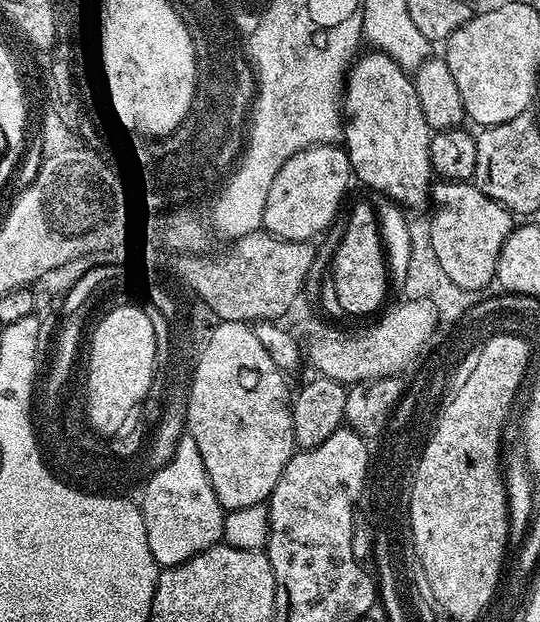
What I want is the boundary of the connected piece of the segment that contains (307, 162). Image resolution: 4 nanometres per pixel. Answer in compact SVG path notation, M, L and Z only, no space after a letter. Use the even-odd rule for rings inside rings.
M341 145L309 146L296 152L282 165L280 172L276 172L276 180L272 180L272 188L268 188L268 200L262 213L264 229L277 238L301 242L317 239L321 230L329 228L349 182L352 182L350 157Z

